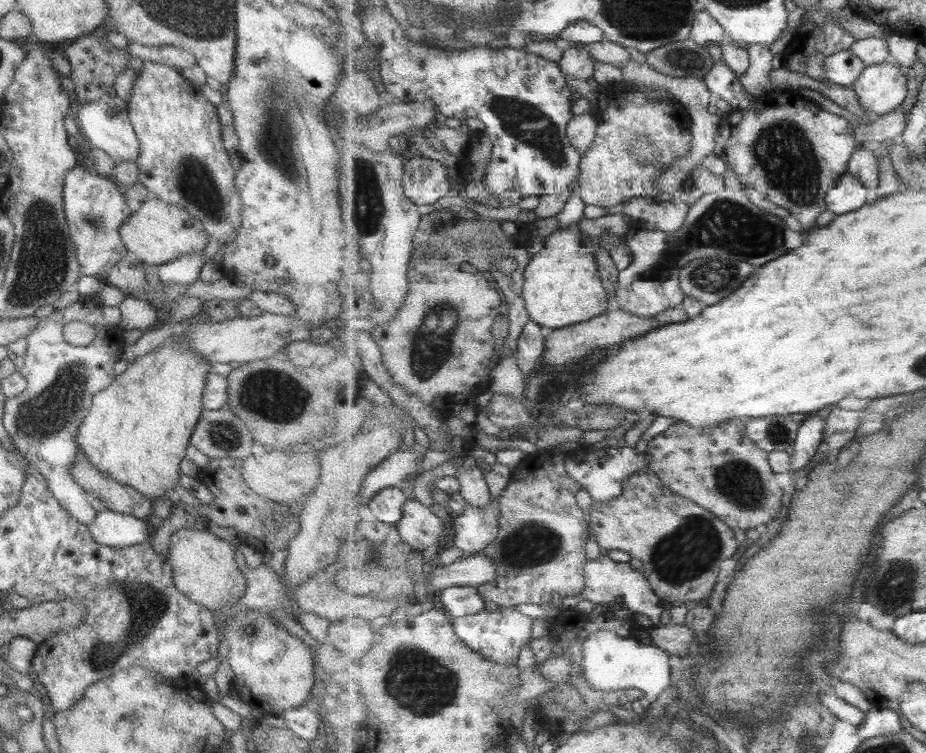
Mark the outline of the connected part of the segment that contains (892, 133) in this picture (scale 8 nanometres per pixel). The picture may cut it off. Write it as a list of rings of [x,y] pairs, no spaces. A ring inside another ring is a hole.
[[[895,109],[882,117],[872,118],[865,129],[854,128],[854,136],[857,143],[862,146],[867,142],[873,142],[873,144],[891,143],[894,140],[902,140],[901,137],[903,137],[909,121],[910,115],[905,114],[905,110]]]

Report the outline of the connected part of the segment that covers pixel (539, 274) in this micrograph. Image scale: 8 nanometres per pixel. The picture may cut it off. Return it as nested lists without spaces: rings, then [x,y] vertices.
[[[577,229],[557,230],[544,238],[543,250],[540,250],[531,259],[525,270],[525,284],[523,296],[532,320],[546,331],[566,328],[581,322],[588,322],[610,310],[609,293],[605,289],[597,266],[598,241],[590,240],[588,236]]]

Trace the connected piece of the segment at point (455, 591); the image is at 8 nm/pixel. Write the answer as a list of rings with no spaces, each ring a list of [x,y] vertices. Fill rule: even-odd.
[[[453,586],[441,591],[440,602],[444,611],[452,618],[477,615],[485,611],[485,599],[479,588]]]

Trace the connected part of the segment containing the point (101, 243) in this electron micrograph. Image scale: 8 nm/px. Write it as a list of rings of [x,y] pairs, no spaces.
[[[75,165],[65,173],[62,199],[65,223],[67,223],[67,229],[71,235],[69,241],[73,241],[73,245],[75,245],[75,257],[79,263],[79,276],[95,276],[102,270],[107,273],[119,259],[128,256],[121,236],[119,236],[119,227],[127,217],[131,216],[132,212],[123,198],[120,186],[112,178],[91,174],[85,167]]]

